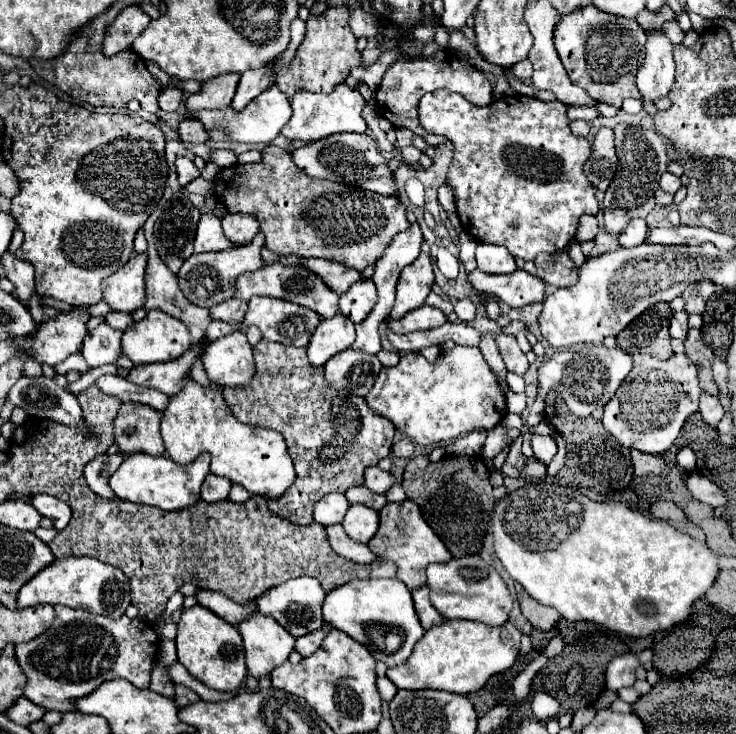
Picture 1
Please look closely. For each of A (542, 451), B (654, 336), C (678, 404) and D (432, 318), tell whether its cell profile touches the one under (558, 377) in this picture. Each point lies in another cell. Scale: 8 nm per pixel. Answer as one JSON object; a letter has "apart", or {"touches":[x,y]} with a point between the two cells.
{"A":"apart","B":{"touches":[624,350]},"C":{"touches":[622,381]},"D":"apart"}

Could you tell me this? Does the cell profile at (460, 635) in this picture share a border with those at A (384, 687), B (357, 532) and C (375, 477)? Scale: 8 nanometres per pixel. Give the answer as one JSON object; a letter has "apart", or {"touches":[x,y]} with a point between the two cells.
{"A":{"touches":[392,682]},"B":"apart","C":"apart"}

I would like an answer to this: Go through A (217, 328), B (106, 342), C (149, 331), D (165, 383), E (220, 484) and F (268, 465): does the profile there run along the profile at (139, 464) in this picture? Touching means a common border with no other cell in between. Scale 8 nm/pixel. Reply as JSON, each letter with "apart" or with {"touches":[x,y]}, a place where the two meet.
{"A":"apart","B":"apart","C":"apart","D":"apart","E":{"touches":[201,485]},"F":{"touches":[193,460]}}

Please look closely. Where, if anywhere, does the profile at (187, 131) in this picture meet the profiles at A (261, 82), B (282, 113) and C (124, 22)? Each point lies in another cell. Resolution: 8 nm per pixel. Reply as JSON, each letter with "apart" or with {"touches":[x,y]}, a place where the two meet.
{"A":"apart","B":{"touches":[205,128]},"C":"apart"}

